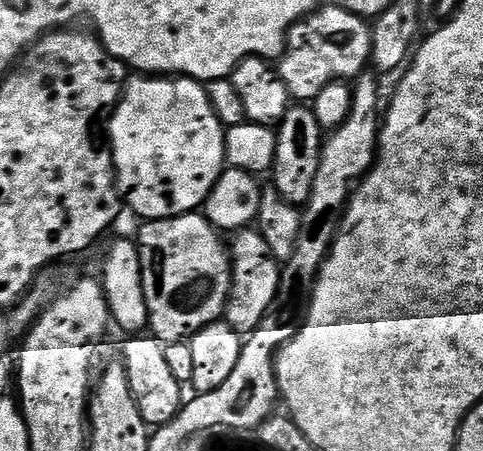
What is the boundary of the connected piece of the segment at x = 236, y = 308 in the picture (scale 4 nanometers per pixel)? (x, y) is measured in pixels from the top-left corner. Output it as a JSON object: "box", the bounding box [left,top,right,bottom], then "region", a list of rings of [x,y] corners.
{"box":[224,230,282,334],"region":[[[243,230],[237,233],[229,241],[228,247],[232,286],[224,320],[239,334],[249,334],[252,330],[256,330],[256,326],[260,326],[260,318],[268,314],[268,306],[272,306],[272,298],[276,298],[276,290],[280,286],[282,270],[272,250],[268,250],[268,242],[264,242],[264,238],[256,230]]]}

